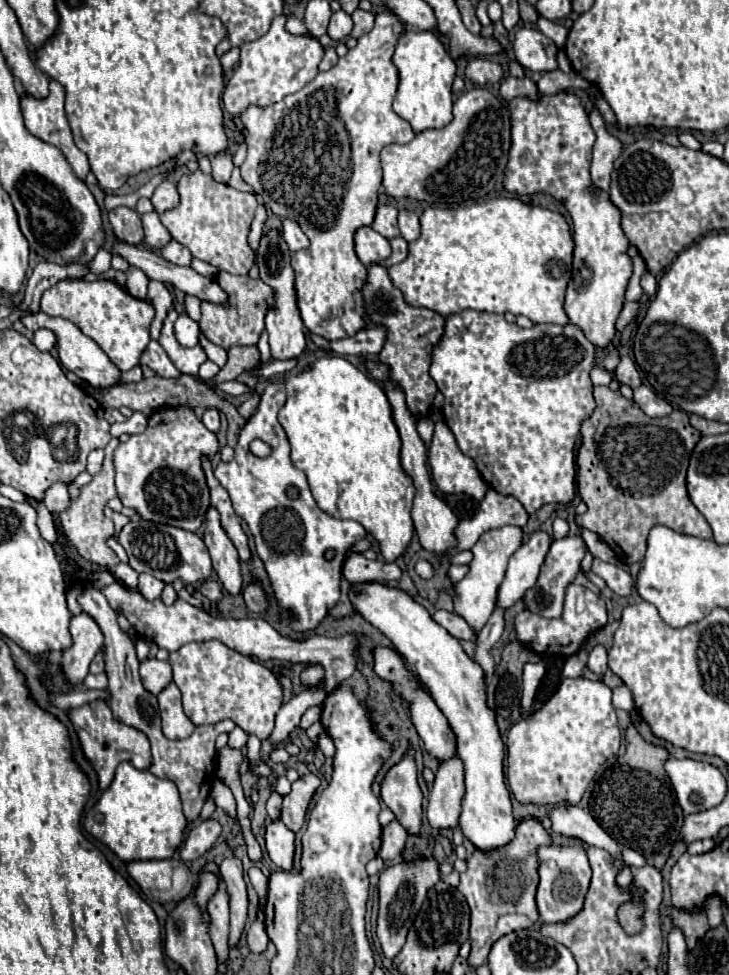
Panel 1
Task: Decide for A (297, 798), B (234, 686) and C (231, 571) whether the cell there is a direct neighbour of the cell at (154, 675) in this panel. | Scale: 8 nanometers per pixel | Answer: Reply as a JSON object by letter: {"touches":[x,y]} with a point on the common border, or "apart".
{"A":"apart","B":{"touches":[171,668]},"C":"apart"}

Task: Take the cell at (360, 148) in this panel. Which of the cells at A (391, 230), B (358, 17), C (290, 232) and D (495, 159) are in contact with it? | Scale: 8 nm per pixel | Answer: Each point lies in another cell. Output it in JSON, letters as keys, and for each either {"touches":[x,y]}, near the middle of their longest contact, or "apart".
{"A":{"touches":[374,214]},"B":{"touches":[370,29]},"C":{"touches":[302,232]},"D":{"touches":[379,157]}}

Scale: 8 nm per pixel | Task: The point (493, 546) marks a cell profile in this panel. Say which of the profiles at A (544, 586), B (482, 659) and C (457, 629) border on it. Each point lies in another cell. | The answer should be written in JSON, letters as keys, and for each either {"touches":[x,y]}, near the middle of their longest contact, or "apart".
{"A":"apart","B":{"touches":[485,622]},"C":{"touches":[466,622]}}

